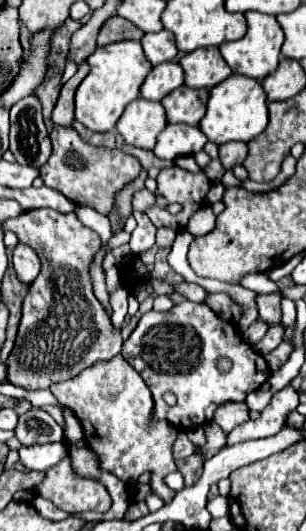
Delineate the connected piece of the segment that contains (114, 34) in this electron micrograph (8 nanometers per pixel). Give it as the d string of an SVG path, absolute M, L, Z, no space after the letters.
M111 16L109 20L105 20L103 28L99 30L97 46L105 46L111 42L119 42L119 40L141 40L141 36L143 32L135 28L131 22L119 16Z

